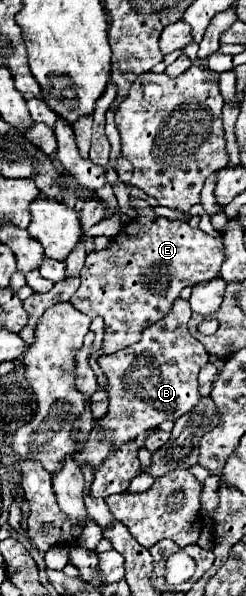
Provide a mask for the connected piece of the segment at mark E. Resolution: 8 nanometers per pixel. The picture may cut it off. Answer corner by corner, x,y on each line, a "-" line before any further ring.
134,196
130,206
138,216
122,226
108,248
86,256
80,288
70,298
70,304
82,314
104,318
104,348
98,358
138,342
142,330
168,316
182,288
214,280
224,262
222,240
204,234
200,228
190,228
188,222
156,216
144,200

